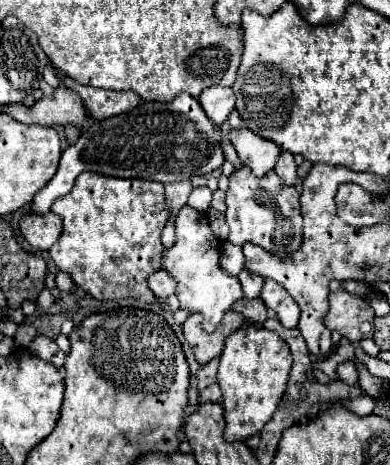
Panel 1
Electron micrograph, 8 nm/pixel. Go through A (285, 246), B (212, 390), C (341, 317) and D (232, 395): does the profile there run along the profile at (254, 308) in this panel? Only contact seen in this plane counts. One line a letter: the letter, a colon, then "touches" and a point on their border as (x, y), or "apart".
A: apart
B: apart
C: apart
D: touches (254, 324)

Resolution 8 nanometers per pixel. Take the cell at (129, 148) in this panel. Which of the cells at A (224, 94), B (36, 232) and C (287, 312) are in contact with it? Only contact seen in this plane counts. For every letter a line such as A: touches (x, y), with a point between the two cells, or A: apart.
A: touches (207, 114)
B: touches (39, 213)
C: apart

